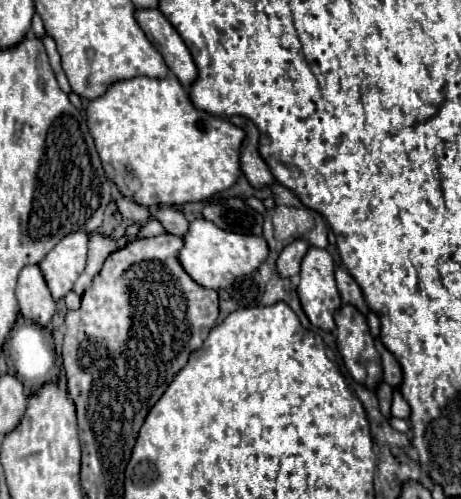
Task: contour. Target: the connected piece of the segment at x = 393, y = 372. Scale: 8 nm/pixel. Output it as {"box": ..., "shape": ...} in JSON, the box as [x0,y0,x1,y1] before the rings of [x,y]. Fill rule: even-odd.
{"box":[378,346,402,386],"shape":[[[380,346],[378,354],[380,354],[380,358],[382,358],[384,382],[390,384],[390,386],[400,386],[400,380],[402,380],[402,368],[400,368],[398,360],[396,360],[384,346]]]}

